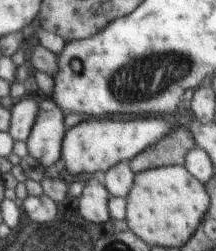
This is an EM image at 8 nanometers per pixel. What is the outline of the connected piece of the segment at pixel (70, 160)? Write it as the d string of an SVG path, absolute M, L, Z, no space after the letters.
M143 117L136 120L113 120L87 118L77 126L66 131L62 140L61 160L65 170L77 174L95 173L101 176L106 170L121 161L130 161L150 144L156 143L173 128L181 123L181 119L173 117Z

